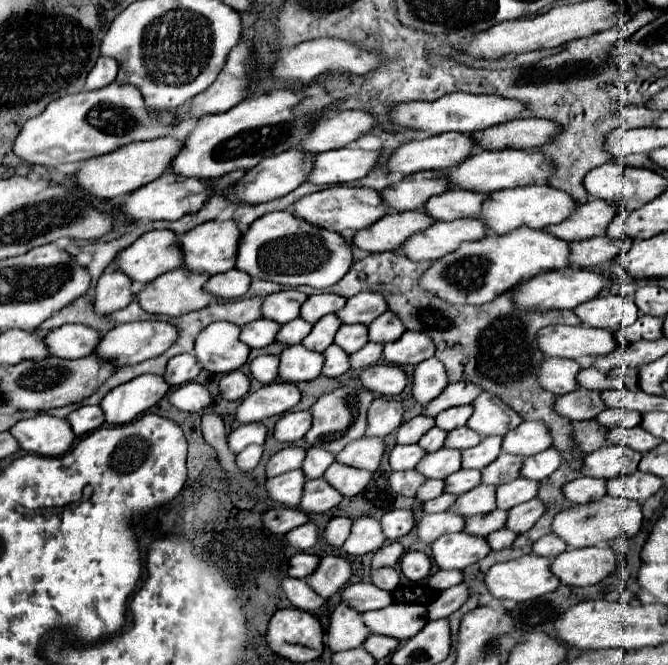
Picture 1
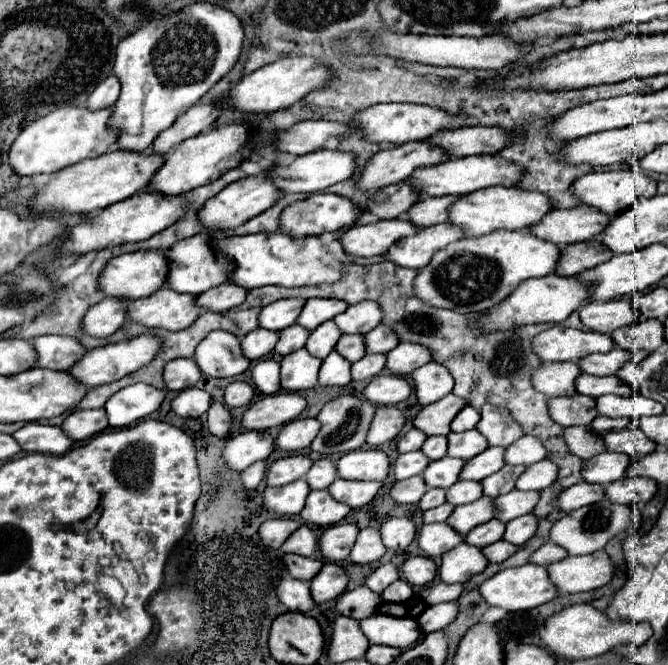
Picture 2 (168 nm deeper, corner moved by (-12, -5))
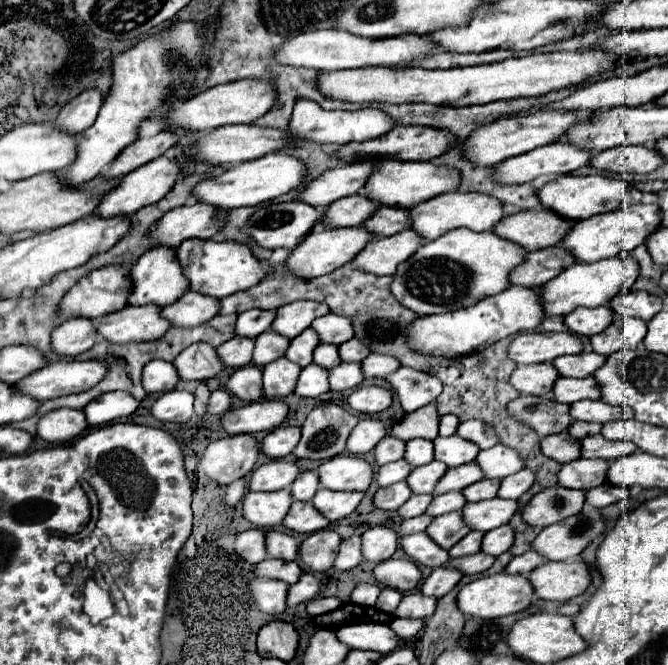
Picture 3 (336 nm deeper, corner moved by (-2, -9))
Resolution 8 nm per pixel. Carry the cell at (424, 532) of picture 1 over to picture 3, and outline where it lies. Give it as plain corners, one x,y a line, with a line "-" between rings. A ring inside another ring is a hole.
426,532
402,536
400,544
402,544
402,550
416,564
424,564
424,566
436,568
436,566
442,566
442,564
446,564
450,560
448,552
444,548
440,548

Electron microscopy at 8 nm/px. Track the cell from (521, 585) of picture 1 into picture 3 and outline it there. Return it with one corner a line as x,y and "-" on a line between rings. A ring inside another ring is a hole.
492,574
486,578
478,578
470,584
466,584
460,594
458,594
458,608
466,614
466,616
478,616
478,618
500,618
500,616
508,616
508,614
516,614
522,612
530,606
534,596
534,588
530,586
530,580
522,574

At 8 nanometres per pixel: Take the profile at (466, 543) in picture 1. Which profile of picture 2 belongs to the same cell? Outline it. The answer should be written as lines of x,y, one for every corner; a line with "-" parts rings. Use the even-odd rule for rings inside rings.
462,542
442,556
440,580
446,584
454,584
454,582
464,584
468,578
482,572
486,566
488,566
488,560
480,554
480,548
474,548

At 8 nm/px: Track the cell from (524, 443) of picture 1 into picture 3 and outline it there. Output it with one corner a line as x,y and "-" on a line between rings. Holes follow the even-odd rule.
502,444
482,450
478,454
476,462
484,470
486,478
498,478
498,480
502,480
510,474
516,474
518,470
524,468
522,458
518,458
518,454
514,454
514,450
510,450
510,446
502,446

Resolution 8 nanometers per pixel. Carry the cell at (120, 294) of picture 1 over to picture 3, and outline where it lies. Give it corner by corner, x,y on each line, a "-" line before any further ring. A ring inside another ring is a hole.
70,318
54,328
52,348
60,356
78,356
96,344
98,332
88,318

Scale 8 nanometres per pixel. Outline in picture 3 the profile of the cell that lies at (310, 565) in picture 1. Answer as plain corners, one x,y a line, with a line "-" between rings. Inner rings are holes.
264,560
256,566
256,576
262,576
262,578
274,578
274,580
282,580
282,582
288,582
288,584
294,584
298,582
302,570
296,562
286,562
286,560

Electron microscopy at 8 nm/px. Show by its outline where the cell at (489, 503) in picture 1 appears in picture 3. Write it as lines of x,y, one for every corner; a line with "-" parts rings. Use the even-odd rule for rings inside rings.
450,512
450,514
436,516
432,524
426,528
426,532
438,546
450,550
458,540
462,540
470,532
470,528
462,522
460,512

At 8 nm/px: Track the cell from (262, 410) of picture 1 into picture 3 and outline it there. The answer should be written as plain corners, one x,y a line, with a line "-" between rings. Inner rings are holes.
260,400
222,416
222,426
228,434
254,434
274,430
288,416
288,404
282,400

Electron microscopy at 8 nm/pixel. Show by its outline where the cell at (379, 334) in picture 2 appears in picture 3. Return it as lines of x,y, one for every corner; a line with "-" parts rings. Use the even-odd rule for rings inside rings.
352,338
338,348
340,348
340,358
344,362
362,362
362,358
370,354
370,348
364,342
358,342
358,338

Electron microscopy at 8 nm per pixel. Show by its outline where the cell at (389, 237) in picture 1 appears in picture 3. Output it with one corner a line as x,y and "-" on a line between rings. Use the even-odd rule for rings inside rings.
362,226
358,228
332,228
332,230
314,230
308,234
308,238
304,242
300,242
288,256
286,266
300,278
316,278
316,276
324,276
330,274
332,270
352,262
356,258
356,254
360,254
366,244
374,242
374,234
370,234
368,230
362,230

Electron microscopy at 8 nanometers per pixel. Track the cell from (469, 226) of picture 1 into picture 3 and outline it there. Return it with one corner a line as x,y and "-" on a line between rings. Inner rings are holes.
402,230
388,238
378,238
370,242
354,260
352,266
370,274
394,274
398,264
406,262
418,246
422,246
426,238
422,238
416,230

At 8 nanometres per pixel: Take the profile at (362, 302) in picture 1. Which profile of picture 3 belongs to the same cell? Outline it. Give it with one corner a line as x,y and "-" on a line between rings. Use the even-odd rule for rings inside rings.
332,312
316,318
312,328
318,332
320,342
328,342
328,344
336,344
336,346
354,338
354,326
352,326
350,318
338,316
338,314
332,314

